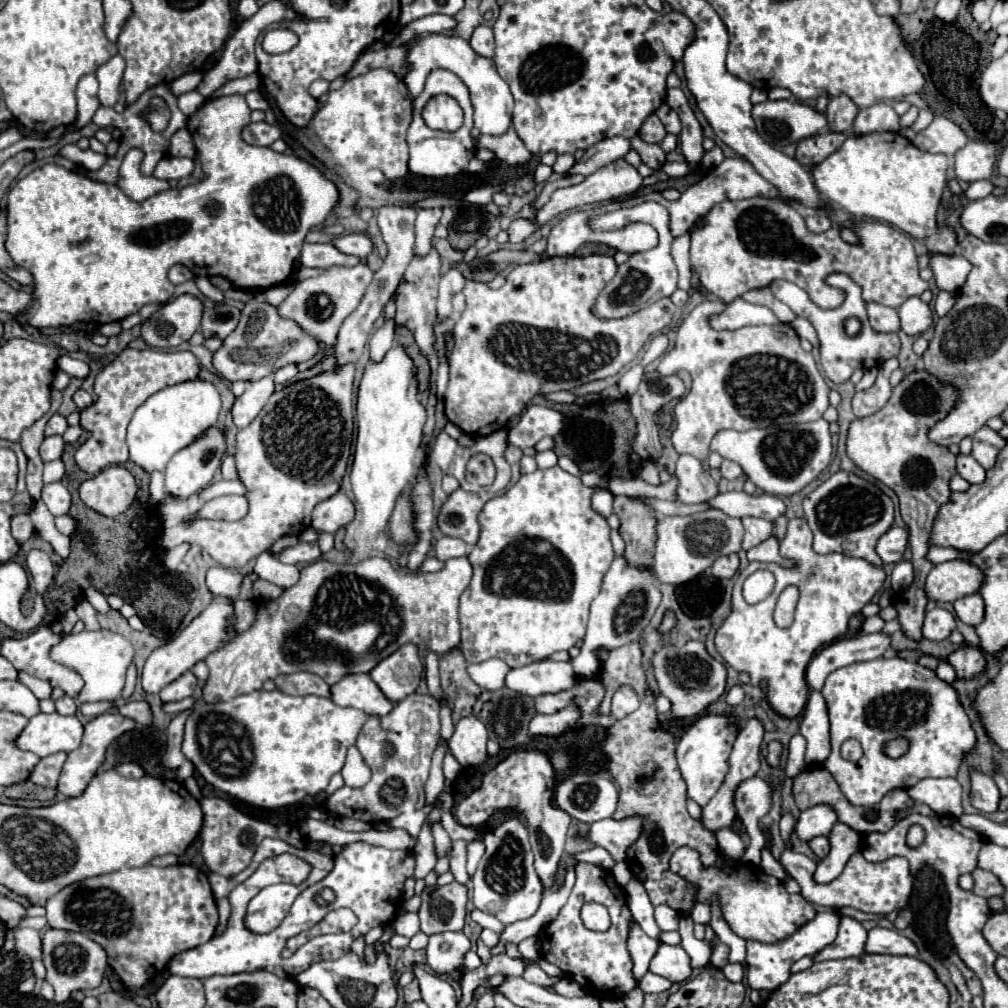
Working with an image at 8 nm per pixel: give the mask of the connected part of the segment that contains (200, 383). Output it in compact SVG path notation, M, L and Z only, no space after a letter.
M202 378L186 380L174 386L168 386L152 394L134 414L128 426L128 448L130 460L142 466L146 472L160 470L164 472L168 460L184 446L188 446L196 436L202 436L204 428L216 424L220 412L220 394L212 382Z

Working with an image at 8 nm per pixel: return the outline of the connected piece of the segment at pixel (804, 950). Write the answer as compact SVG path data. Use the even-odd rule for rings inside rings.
M834 910L818 912L814 920L804 924L800 930L796 930L784 942L762 944L762 942L748 940L746 942L746 946L748 946L748 956L746 956L746 962L748 962L748 986L752 990L770 990L770 992L776 990L778 986L782 986L788 980L790 966L796 960L800 960L802 956L814 956L816 952L824 950L826 946L830 946L836 940L838 928L840 928L840 920L842 920L842 916L838 912L834 912Z

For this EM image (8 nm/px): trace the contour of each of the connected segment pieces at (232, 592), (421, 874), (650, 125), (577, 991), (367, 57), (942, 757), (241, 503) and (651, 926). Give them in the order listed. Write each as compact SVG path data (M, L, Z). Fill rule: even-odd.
M214 566L206 574L206 584L214 596L228 596L232 600L238 598L238 586L242 582L242 574L236 570L228 570L222 566Z
M434 808L432 812L426 818L418 840L412 854L414 854L414 860L416 860L416 870L414 870L414 878L426 878L426 874L436 866L438 862L438 856L436 856L436 846L434 846L434 840L430 824L435 821L439 821L442 811L439 808Z
M652 114L652 116L648 116L648 120L642 124L638 136L640 136L644 142L648 142L648 144L658 144L658 142L664 140L666 128L664 128L664 124L660 122L660 118L658 118L656 114Z
M566 976L558 984L554 984L554 988L556 988L556 992L560 996L568 996L568 998L574 998L574 996L582 996L584 994L584 990L580 988L580 984L576 984L574 980L568 980Z
M384 46L378 52L366 52L356 60L356 64L346 74L346 78L354 78L354 76L360 76L360 74L366 74L368 70L374 70L374 68L388 68L398 78L404 78L408 74L408 70L410 70L408 50L410 50L408 46L398 46L398 48Z
M876 658L870 662L840 668L828 676L822 688L822 696L828 704L830 740L832 740L832 752L824 762L824 768L828 768L832 776L836 776L840 790L856 806L872 806L880 802L888 790L912 788L916 782L928 776L954 778L958 774L962 760L966 760L966 756L972 754L976 748L976 734L956 688L950 682L940 680L934 670L918 662L910 662L904 658ZM848 738L856 738L864 746L864 756L858 762L842 760L840 756L840 744ZM894 738L906 738L910 744L908 752L902 754L900 758L890 758L882 752L886 740Z
M220 496L220 498L206 502L196 514L200 514L202 518L210 518L210 520L234 522L248 514L248 500L246 496Z
M632 878L626 886L624 886L624 894L626 894L626 902L628 902L628 908L634 916L634 920L640 924L640 928L652 936L652 938L658 938L660 934L660 928L656 926L654 922L654 906L650 904L650 898L648 898L648 892L644 888L644 884L640 884L640 880Z

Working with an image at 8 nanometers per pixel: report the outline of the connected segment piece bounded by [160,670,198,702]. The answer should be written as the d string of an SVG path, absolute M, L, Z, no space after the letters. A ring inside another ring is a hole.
M186 672L182 674L178 680L170 682L168 686L164 686L160 690L160 698L162 702L172 702L172 700L182 700L182 698L188 698L194 694L194 688L198 686L198 678L194 676L194 672Z

